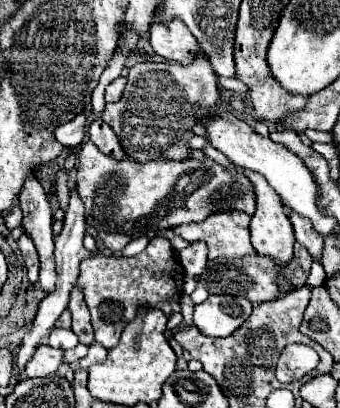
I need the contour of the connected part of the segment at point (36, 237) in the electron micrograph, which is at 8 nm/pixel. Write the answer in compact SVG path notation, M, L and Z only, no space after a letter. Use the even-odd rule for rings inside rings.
M28 177L20 193L20 207L24 213L24 233L34 241L38 251L40 287L50 293L56 285L54 271L54 239L52 239L52 207L48 195L36 177Z

